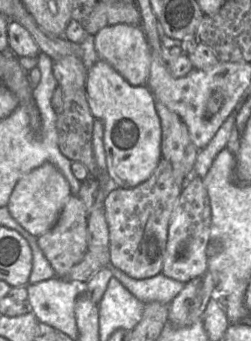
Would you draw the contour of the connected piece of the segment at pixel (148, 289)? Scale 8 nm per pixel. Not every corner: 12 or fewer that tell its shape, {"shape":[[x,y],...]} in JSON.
{"shape":[[162,273],[113,276],[144,304],[169,305],[186,284]]}

